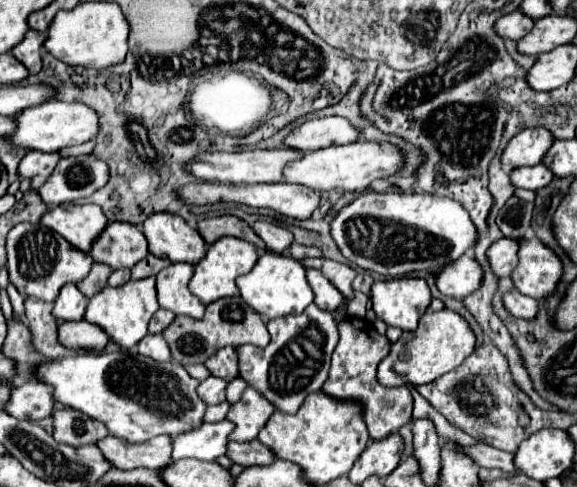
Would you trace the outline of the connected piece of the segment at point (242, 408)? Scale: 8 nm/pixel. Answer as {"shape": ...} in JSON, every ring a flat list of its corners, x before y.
{"shape":[[246,388,242,398,236,404,232,404,226,416,236,424,234,432,230,434,230,440,254,440,258,432,266,426,266,420,272,416,274,410,276,406,270,400,266,400,256,388]]}

